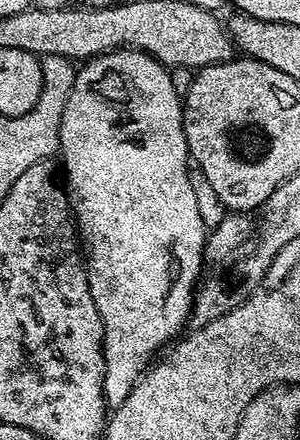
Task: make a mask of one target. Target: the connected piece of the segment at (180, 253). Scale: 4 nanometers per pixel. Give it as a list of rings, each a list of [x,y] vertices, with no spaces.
[[[129,47],[115,49],[112,53],[99,53],[98,56],[89,58],[83,65],[86,66],[79,73],[73,74],[74,85],[70,88],[70,98],[64,107],[58,143],[60,157],[66,160],[67,182],[65,181],[65,184],[68,186],[68,196],[72,202],[76,228],[80,234],[81,244],[84,246],[84,260],[86,271],[90,274],[92,299],[96,303],[96,311],[102,320],[102,336],[104,338],[102,354],[106,364],[104,395],[107,406],[111,410],[115,410],[120,407],[120,403],[124,403],[124,399],[128,399],[128,395],[134,390],[135,385],[142,380],[147,372],[148,366],[159,356],[158,349],[165,350],[187,328],[194,303],[194,294],[199,288],[200,278],[203,276],[203,274],[201,275],[202,267],[204,268],[203,249],[207,239],[208,225],[202,222],[202,209],[198,206],[198,197],[194,194],[193,183],[190,182],[192,162],[182,126],[184,101],[176,91],[176,87],[172,87],[170,69],[160,64],[155,57],[149,57],[148,54],[143,53],[141,49]]]

